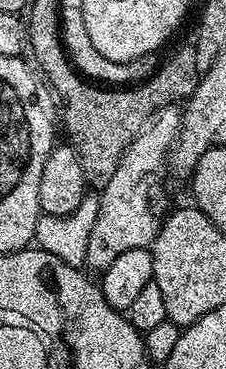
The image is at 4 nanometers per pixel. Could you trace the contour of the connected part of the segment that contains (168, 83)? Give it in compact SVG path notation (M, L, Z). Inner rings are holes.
M27 21L27 49L37 60L43 76L49 80L51 88L57 92L61 100L61 109L65 112L65 133L68 144L79 155L79 163L83 163L86 182L90 186L103 187L111 175L115 175L115 167L119 167L119 159L123 159L123 151L135 139L135 135L141 132L145 122L157 109L164 105L173 105L182 99L188 99L195 91L199 80L199 70L195 63L195 47L192 40L186 39L166 61L160 62L159 68L152 77L140 82L136 87L102 87L81 76L69 60L65 52L65 45L61 42L61 21Z

